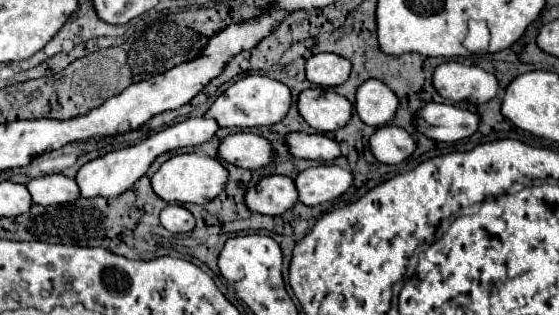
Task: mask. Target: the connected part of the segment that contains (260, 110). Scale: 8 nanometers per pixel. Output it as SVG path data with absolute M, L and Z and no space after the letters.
M246 75L234 85L230 85L218 99L212 103L212 107L206 111L204 117L216 119L220 127L260 127L260 125L274 125L278 123L290 109L290 89L270 77L264 75Z

